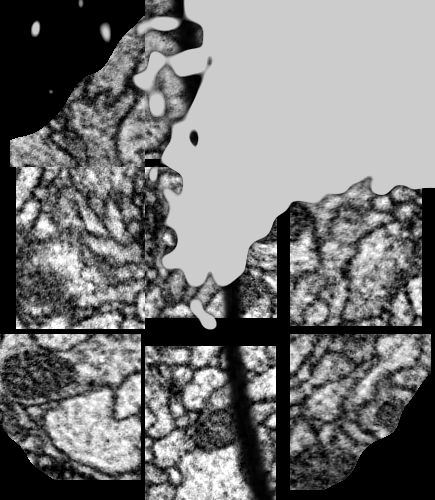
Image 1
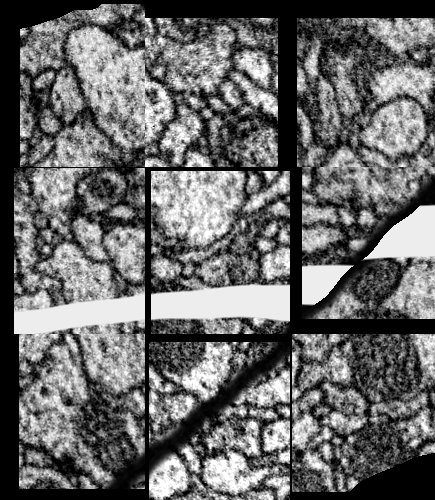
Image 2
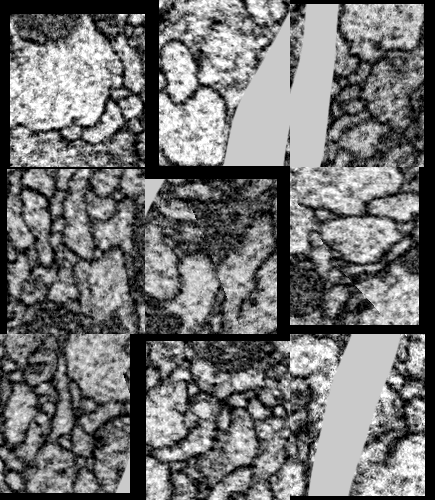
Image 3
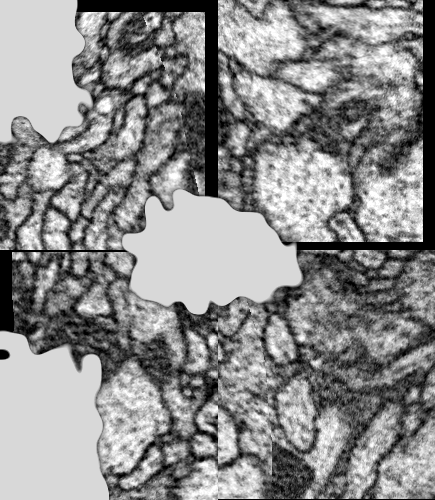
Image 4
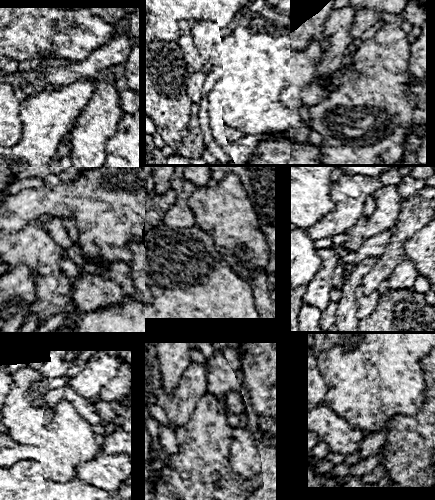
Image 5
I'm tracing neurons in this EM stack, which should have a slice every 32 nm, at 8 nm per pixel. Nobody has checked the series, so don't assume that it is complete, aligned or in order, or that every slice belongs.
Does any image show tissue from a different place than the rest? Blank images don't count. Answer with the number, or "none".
none

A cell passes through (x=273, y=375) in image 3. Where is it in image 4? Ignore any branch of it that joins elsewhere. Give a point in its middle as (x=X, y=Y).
(x=164, y=36)

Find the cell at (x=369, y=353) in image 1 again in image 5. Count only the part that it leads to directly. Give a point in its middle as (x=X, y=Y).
(x=319, y=292)

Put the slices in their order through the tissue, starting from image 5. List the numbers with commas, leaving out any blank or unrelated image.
5, 4, 3, 2, 1

